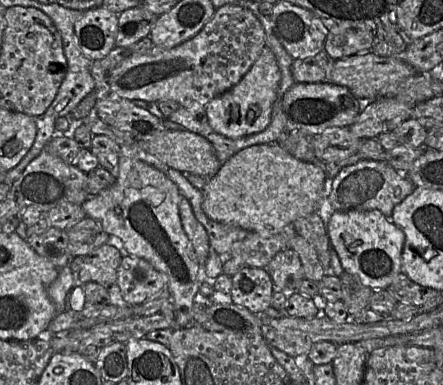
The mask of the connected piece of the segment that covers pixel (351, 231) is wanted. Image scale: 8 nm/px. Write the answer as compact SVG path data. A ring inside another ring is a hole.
M334 211L326 230L344 271L359 279L362 285L385 290L401 272L405 234L381 211Z

